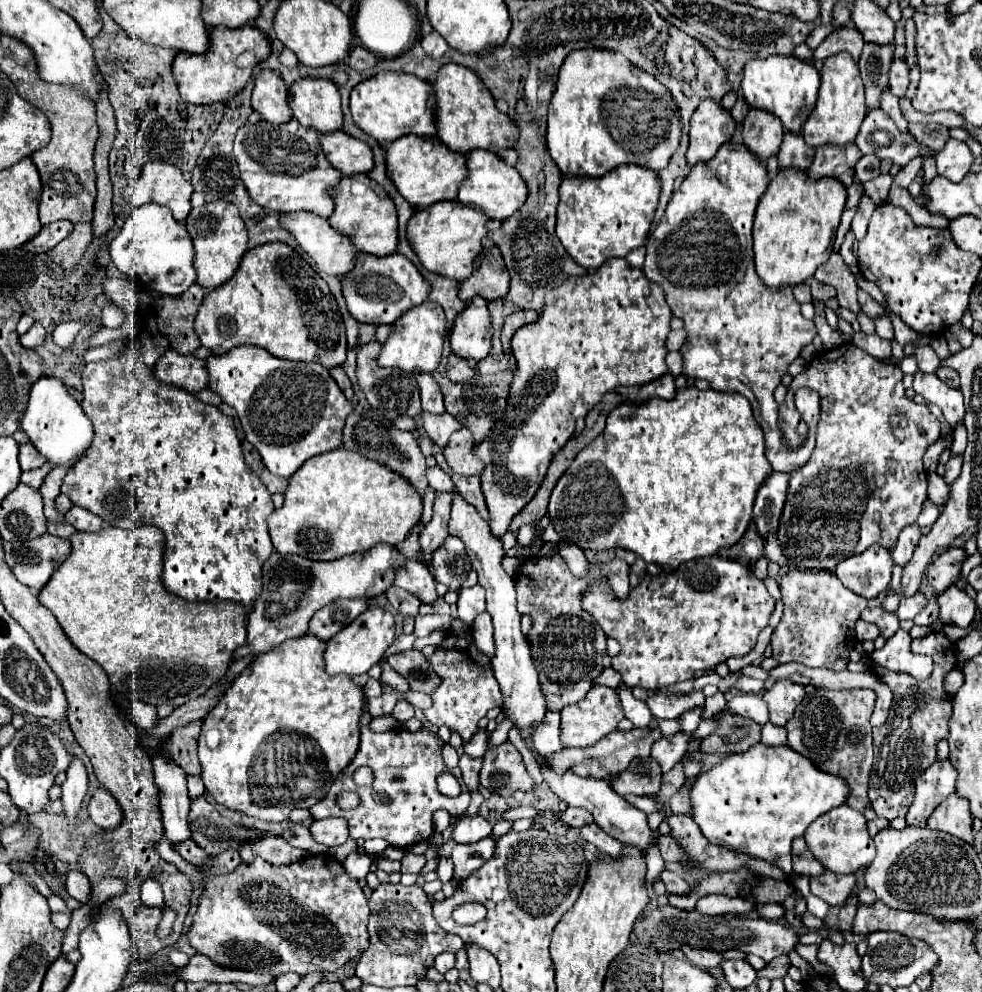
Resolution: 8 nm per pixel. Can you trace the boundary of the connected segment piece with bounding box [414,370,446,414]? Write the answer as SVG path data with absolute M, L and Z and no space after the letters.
M414 372L418 386L420 386L420 394L422 394L422 410L430 412L430 414L444 414L444 400L442 400L442 392L440 386L436 384L436 380L430 374L424 372Z

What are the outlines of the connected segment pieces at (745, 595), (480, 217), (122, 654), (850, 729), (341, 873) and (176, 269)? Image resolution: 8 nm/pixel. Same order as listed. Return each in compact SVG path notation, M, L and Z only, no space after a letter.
M714 554L682 562L676 570L662 570L658 576L646 574L636 588L630 588L626 600L618 600L608 578L602 576L584 592L582 610L594 616L608 638L616 638L620 642L622 650L616 658L612 658L612 666L622 674L622 682L628 688L642 686L650 690L692 678L696 670L714 668L732 656L748 654L756 646L760 630L768 626L774 612L774 598L750 568Z
M456 200L436 202L434 206L416 210L416 214L410 218L408 240L426 270L462 282L464 278L470 278L474 270L474 260L484 250L482 240L488 234L486 220L488 218L480 210L462 206Z
M106 526L100 532L76 532L72 538L72 554L70 558L66 558L66 562L62 562L62 566L56 570L56 574L50 578L50 582L42 588L42 592L38 594L38 600L56 616L56 620L60 622L64 634L70 636L72 644L84 652L86 656L90 656L94 662L98 662L104 672L108 672L112 690L118 692L120 696L128 698L128 700L138 700L138 702L146 702L152 706L160 706L160 704L170 704L174 708L186 704L188 700L194 700L198 696L202 696L216 680L220 680L228 666L234 662L234 650L238 646L244 644L246 640L246 608L240 602L188 602L172 592L166 590L166 586L162 584L162 558L164 558L164 534L162 530L158 530L156 526L140 526L136 530L124 530L124 528L116 528L116 526Z
M816 688L804 696L794 712L794 718L786 724L788 746L806 758L810 758L820 770L846 778L850 796L846 804L858 812L870 808L866 796L870 766L872 766L872 726L870 716L874 710L874 690L828 690Z
M316 854L286 866L274 866L256 858L252 864L238 864L238 868L226 876L210 876L204 888L206 892L202 892L198 900L188 940L198 954L208 956L224 968L272 976L280 976L284 972L304 976L314 970L334 972L370 946L366 928L370 916L368 900L358 882L350 878L342 864L330 854Z
M144 204L134 208L118 236L112 240L110 256L122 274L168 296L182 294L196 280L192 238L184 222L176 222L166 206Z

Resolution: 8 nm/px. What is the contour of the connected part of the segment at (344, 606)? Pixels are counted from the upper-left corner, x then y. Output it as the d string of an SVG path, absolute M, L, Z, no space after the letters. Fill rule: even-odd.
M360 598L332 602L330 606L324 606L310 618L308 634L316 636L320 640L328 640L334 634L338 634L338 630L342 630L350 622L354 622L366 608L368 608L368 602L362 602Z

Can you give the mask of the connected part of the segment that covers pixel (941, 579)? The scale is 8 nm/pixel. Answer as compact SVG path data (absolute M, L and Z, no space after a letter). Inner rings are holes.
M950 546L946 552L942 552L928 570L928 582L932 588L942 594L946 588L958 582L962 564L966 560L966 552L960 546Z

